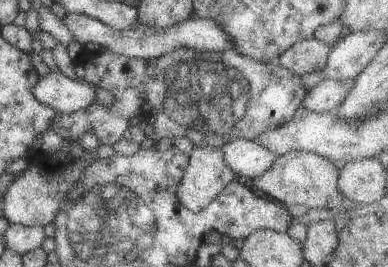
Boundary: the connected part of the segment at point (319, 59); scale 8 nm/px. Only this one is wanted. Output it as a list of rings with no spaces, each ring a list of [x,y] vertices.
[[[316,38],[295,42],[279,56],[279,64],[295,75],[323,70],[331,46]]]

